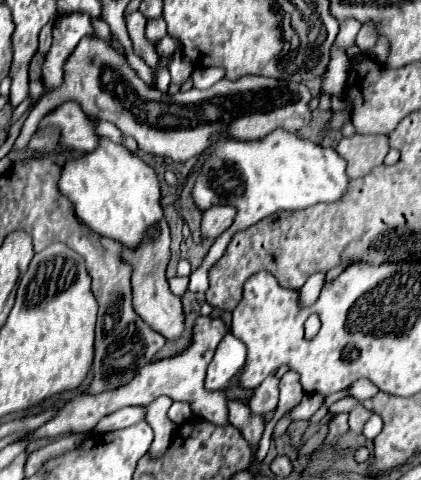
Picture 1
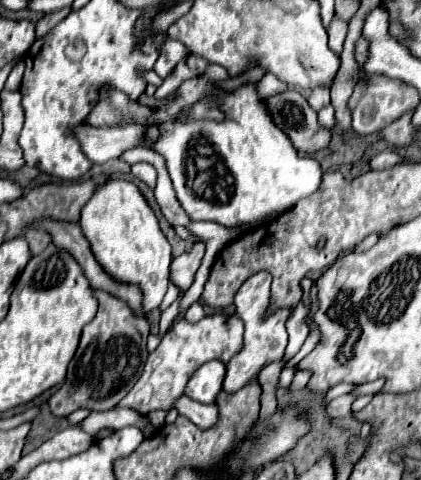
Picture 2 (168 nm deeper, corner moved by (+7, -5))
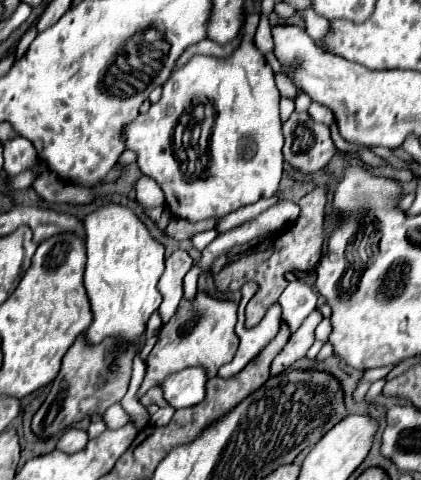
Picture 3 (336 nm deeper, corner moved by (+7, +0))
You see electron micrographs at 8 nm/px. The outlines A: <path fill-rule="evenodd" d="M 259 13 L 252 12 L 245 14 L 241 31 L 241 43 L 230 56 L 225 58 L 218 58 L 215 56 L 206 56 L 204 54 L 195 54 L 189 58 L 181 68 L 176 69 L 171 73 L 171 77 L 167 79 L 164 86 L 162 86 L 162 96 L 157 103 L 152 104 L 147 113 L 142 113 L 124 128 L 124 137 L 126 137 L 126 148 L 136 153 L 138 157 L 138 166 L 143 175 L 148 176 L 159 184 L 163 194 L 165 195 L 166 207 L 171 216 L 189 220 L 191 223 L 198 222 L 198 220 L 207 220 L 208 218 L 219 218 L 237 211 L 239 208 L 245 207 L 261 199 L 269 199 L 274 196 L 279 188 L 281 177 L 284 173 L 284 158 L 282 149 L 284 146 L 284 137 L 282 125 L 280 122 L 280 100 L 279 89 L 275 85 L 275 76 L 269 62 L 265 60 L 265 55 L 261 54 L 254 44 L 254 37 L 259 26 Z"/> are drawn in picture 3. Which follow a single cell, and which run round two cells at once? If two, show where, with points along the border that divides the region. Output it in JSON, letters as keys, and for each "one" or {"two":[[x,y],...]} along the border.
{"A":"one"}

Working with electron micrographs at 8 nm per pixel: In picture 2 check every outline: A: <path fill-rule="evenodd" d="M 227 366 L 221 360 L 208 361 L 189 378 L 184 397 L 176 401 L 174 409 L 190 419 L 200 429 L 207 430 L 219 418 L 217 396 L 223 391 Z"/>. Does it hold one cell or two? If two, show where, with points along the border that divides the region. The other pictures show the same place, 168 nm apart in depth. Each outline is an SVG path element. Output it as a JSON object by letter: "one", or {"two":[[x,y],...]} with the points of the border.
{"A":{"two":[[184,396],[189,396],[201,403],[215,403]]}}

